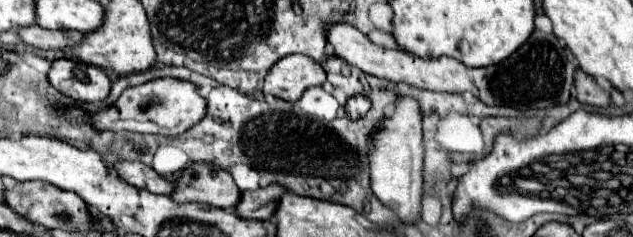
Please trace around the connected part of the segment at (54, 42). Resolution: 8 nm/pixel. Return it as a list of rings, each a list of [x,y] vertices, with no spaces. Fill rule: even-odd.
[[[38,25],[20,29],[20,37],[24,43],[38,47],[38,49],[68,49],[68,47],[80,45],[84,39],[84,35],[80,31],[70,35],[68,31],[50,31],[50,29],[42,29]]]

